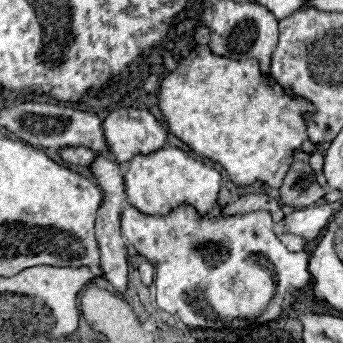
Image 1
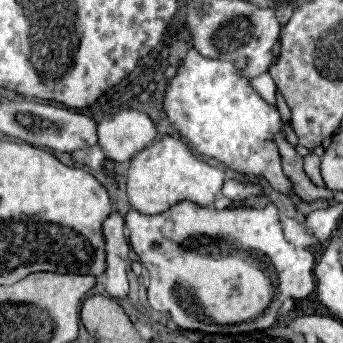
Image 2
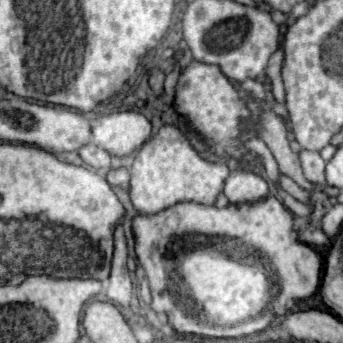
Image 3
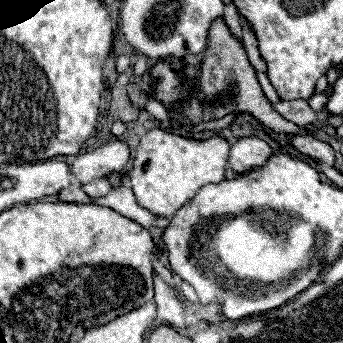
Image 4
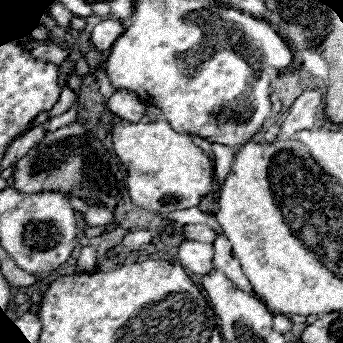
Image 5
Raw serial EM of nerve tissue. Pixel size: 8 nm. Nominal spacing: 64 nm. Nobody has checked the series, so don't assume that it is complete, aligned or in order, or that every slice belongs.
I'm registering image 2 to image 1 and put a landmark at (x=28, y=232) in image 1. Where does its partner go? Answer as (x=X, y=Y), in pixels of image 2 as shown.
(x=27, y=231)

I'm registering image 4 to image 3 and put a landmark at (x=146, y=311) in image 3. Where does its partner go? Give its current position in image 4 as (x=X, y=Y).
(x=195, y=309)

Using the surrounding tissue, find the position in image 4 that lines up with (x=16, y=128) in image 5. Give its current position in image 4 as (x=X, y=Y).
(x=271, y=38)

